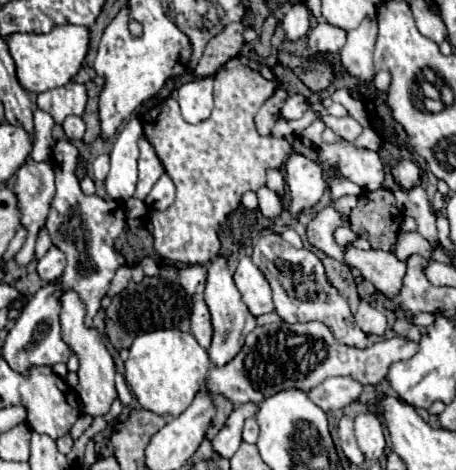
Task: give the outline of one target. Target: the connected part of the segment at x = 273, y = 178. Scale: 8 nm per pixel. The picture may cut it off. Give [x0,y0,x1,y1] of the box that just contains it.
[266,170,286,196]

